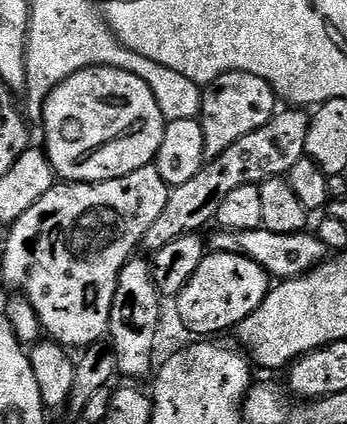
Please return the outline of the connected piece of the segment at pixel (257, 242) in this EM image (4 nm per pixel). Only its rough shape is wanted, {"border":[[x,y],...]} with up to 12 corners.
{"border":[[215,230],[211,252],[248,256],[282,282],[328,259],[318,235]]}

